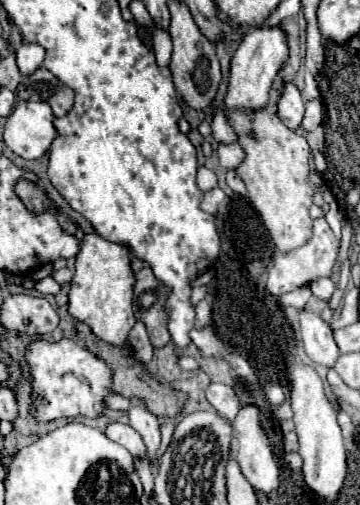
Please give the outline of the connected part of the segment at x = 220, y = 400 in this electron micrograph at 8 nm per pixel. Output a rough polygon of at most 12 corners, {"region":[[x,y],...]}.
{"region":[[219,382],[207,388],[207,400],[221,416],[235,420],[239,408],[234,388]]}

